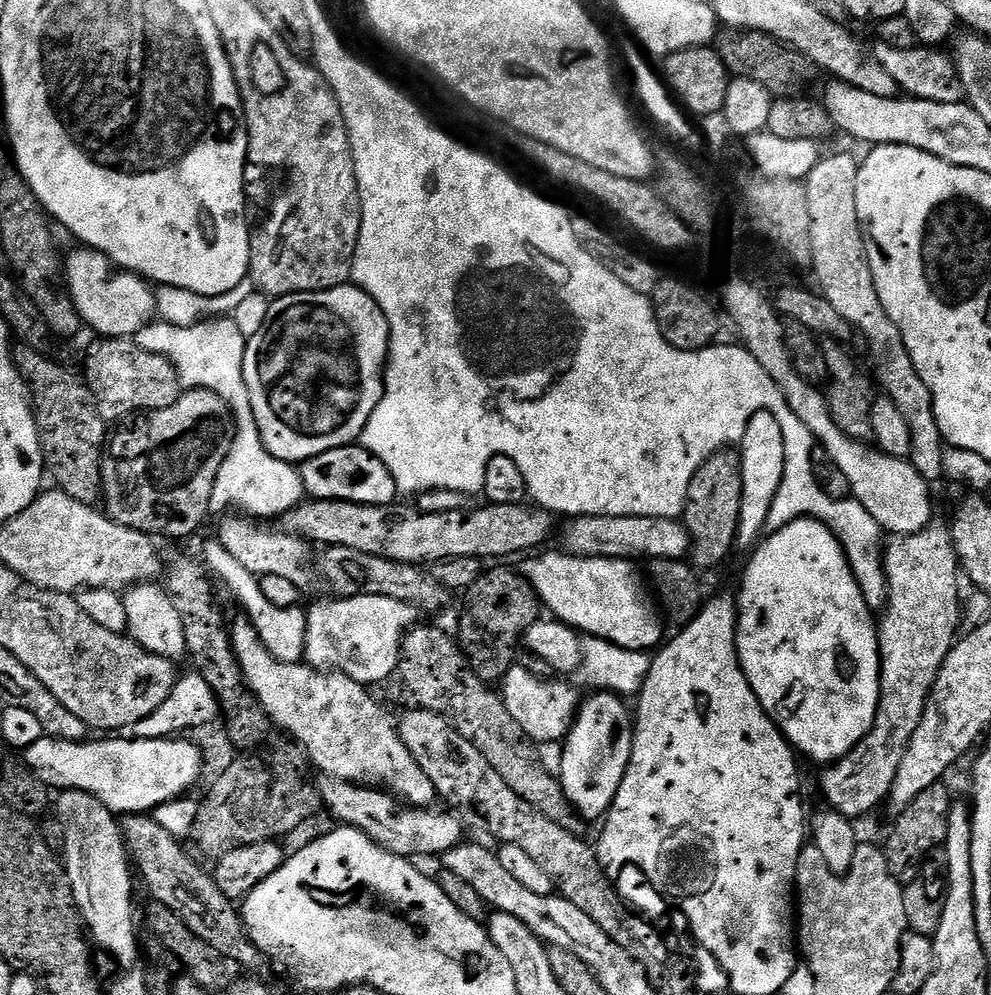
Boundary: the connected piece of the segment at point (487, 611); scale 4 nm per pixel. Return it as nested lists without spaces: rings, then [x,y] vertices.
[[[500,566],[484,570],[463,593],[464,609],[460,612],[458,635],[460,649],[464,651],[474,674],[478,674],[478,678],[485,680],[489,686],[503,681],[517,659],[517,648],[524,631],[542,616],[542,605],[536,598],[536,591],[523,575],[517,569],[515,572],[512,568],[496,567]]]

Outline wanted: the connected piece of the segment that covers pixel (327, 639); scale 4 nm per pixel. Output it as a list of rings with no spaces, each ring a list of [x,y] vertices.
[[[345,596],[320,600],[307,609],[306,638],[303,659],[320,672],[341,672],[362,685],[368,680],[380,684],[400,667],[400,643],[404,633],[417,623],[418,609],[396,598]]]

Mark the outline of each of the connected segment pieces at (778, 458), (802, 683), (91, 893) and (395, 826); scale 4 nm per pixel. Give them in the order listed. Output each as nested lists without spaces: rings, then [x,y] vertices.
[[[759,412],[749,418],[747,426],[744,427],[744,435],[740,437],[738,445],[742,500],[740,502],[740,520],[736,523],[734,540],[739,547],[741,544],[742,547],[751,549],[757,543],[761,533],[765,531],[764,523],[767,520],[769,523],[770,517],[773,515],[774,505],[780,495],[785,454],[786,446],[782,442],[782,428],[778,426],[778,420],[769,412]]]
[[[805,518],[790,522],[786,526],[772,530],[772,533],[770,532],[755,545],[754,551],[751,553],[753,556],[749,558],[748,565],[744,568],[744,581],[740,584],[740,592],[738,591],[736,653],[740,659],[742,670],[762,706],[762,710],[766,710],[769,718],[780,727],[780,732],[784,735],[785,740],[792,745],[801,757],[809,756],[810,759],[817,760],[820,766],[827,766],[852,752],[854,746],[872,729],[872,723],[876,717],[878,702],[880,701],[880,634],[878,620],[873,609],[869,608],[866,598],[854,578],[844,548],[838,542],[838,538],[834,538],[834,534],[826,525],[817,520]]]
[[[64,790],[57,796],[60,797],[57,800],[55,797],[54,815],[64,823],[66,830],[62,863],[68,870],[70,886],[83,923],[91,939],[95,943],[97,940],[106,951],[112,952],[118,963],[135,965],[140,948],[136,945],[136,924],[132,921],[134,872],[124,847],[121,821],[89,792]]]
[[[321,775],[315,781],[320,794],[323,811],[350,828],[357,828],[366,834],[382,850],[395,856],[417,858],[416,856],[436,856],[457,848],[465,839],[466,828],[455,814],[432,812],[431,807],[405,807],[389,793],[374,786],[359,786],[333,776]]]

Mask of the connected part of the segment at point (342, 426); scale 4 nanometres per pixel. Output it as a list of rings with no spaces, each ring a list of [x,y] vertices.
[[[349,282],[339,284],[325,292],[299,292],[293,296],[282,296],[271,301],[268,313],[260,324],[256,333],[247,337],[244,346],[244,377],[246,378],[246,390],[250,394],[250,406],[254,410],[255,424],[260,431],[260,443],[264,444],[270,454],[279,460],[289,462],[303,462],[322,454],[326,450],[335,448],[347,448],[353,442],[359,441],[362,430],[374,414],[378,402],[384,393],[384,366],[388,363],[388,323],[382,314],[382,310],[370,294],[366,294],[355,284]]]

